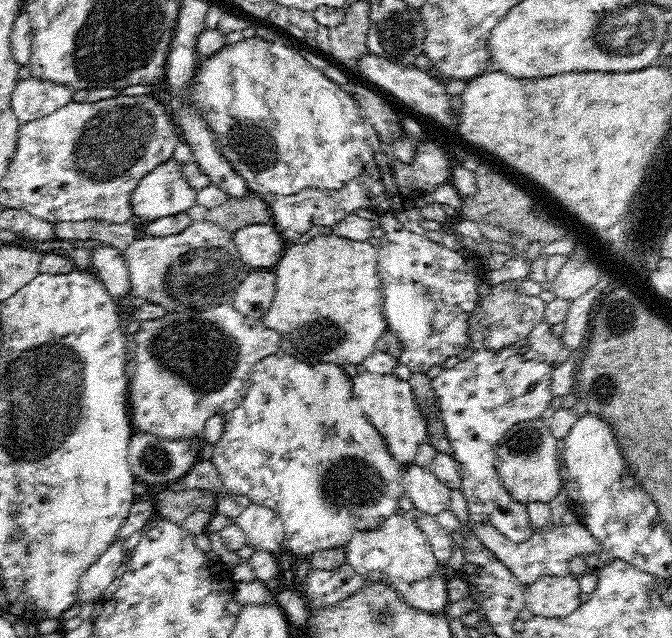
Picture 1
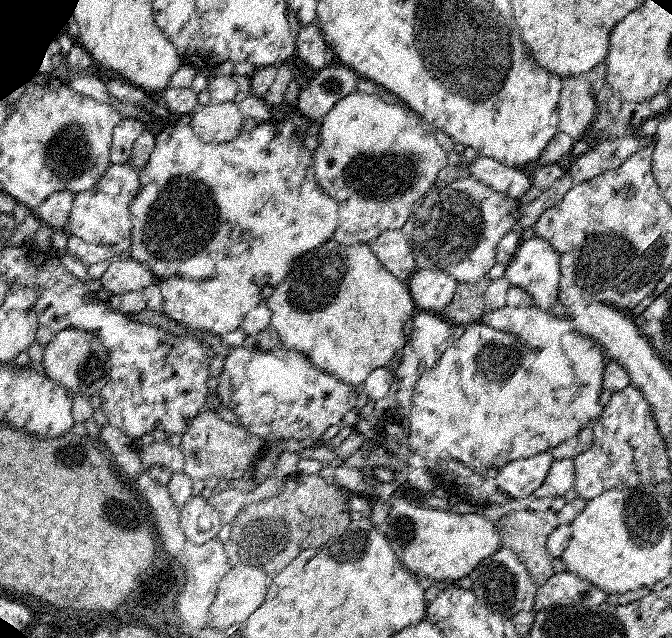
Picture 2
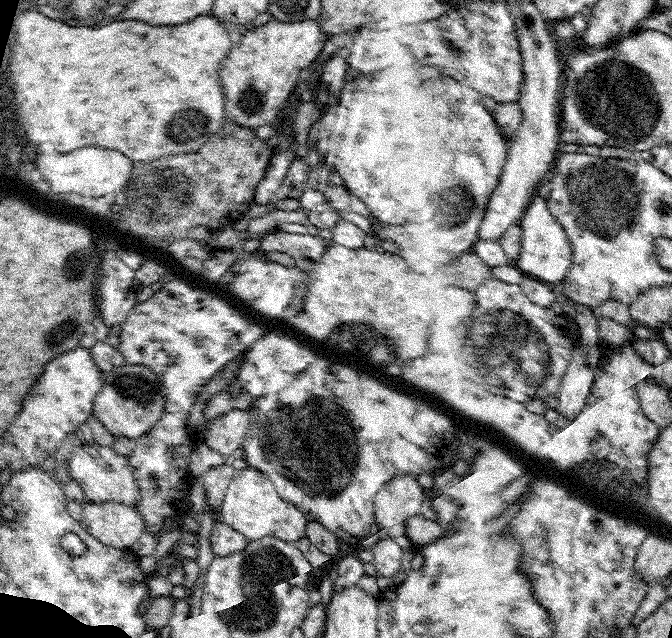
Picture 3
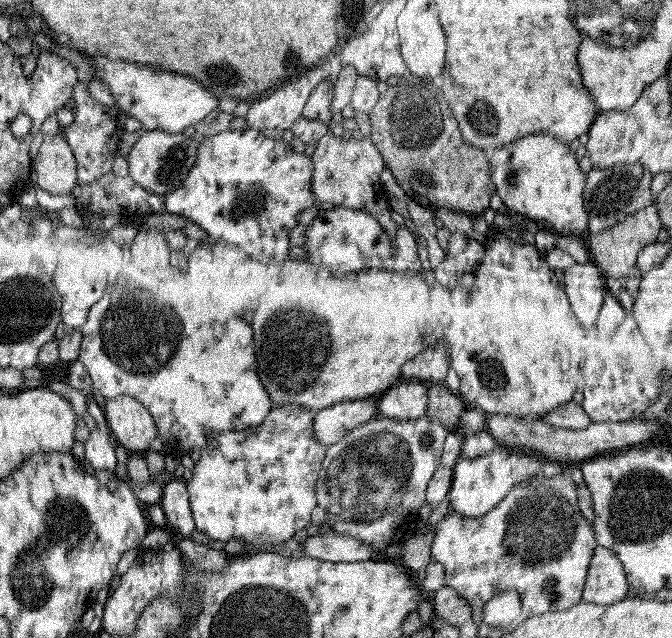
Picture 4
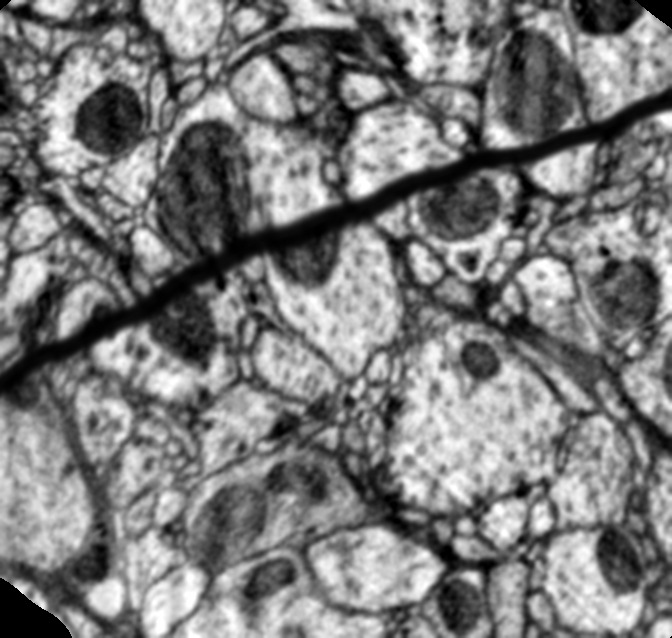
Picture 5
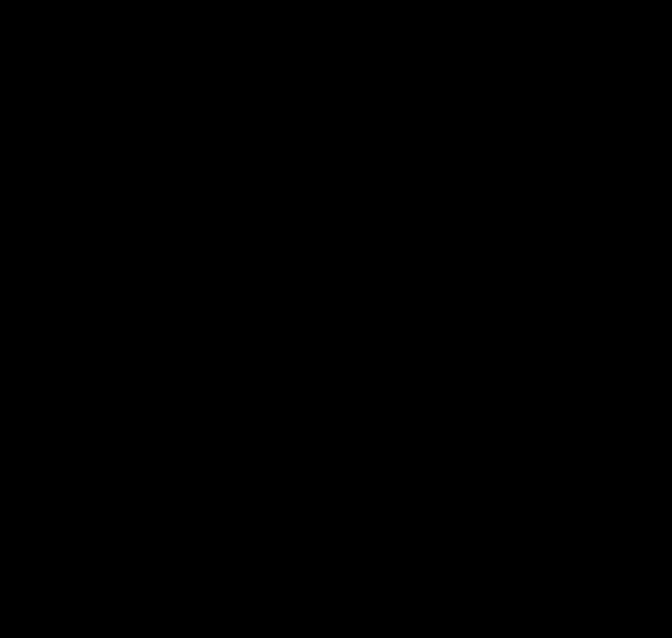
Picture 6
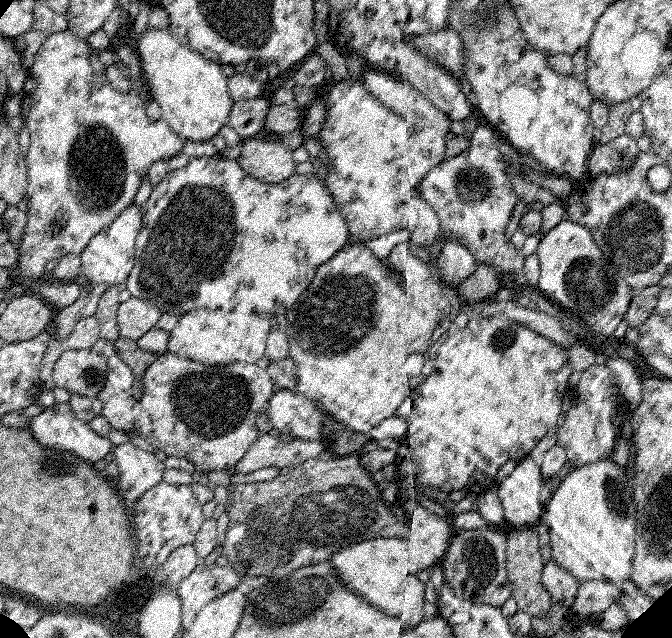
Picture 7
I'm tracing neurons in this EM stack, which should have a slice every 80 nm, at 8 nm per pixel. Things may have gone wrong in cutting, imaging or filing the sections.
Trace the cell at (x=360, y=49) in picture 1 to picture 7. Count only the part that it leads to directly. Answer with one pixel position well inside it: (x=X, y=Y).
(x=523, y=563)

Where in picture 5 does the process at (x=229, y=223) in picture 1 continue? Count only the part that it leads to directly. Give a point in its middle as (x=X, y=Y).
(x=452, y=290)

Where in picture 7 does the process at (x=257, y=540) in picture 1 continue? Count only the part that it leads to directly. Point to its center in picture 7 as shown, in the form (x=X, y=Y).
(x=263, y=159)

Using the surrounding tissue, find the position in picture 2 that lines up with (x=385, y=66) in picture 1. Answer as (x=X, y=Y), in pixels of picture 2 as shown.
(x=488, y=554)

